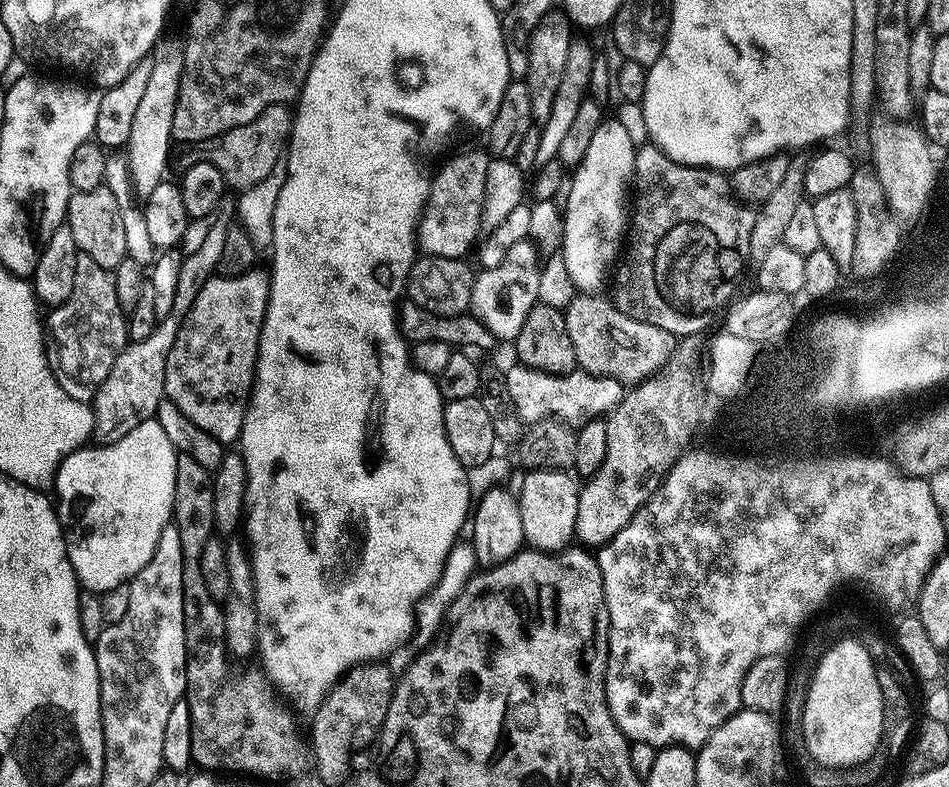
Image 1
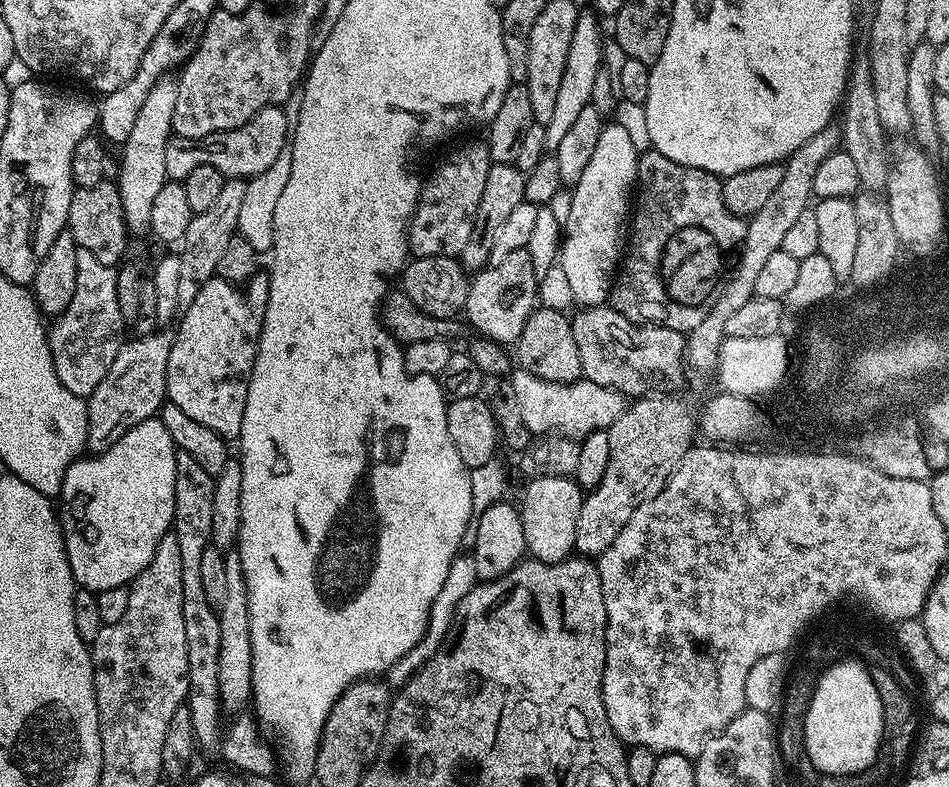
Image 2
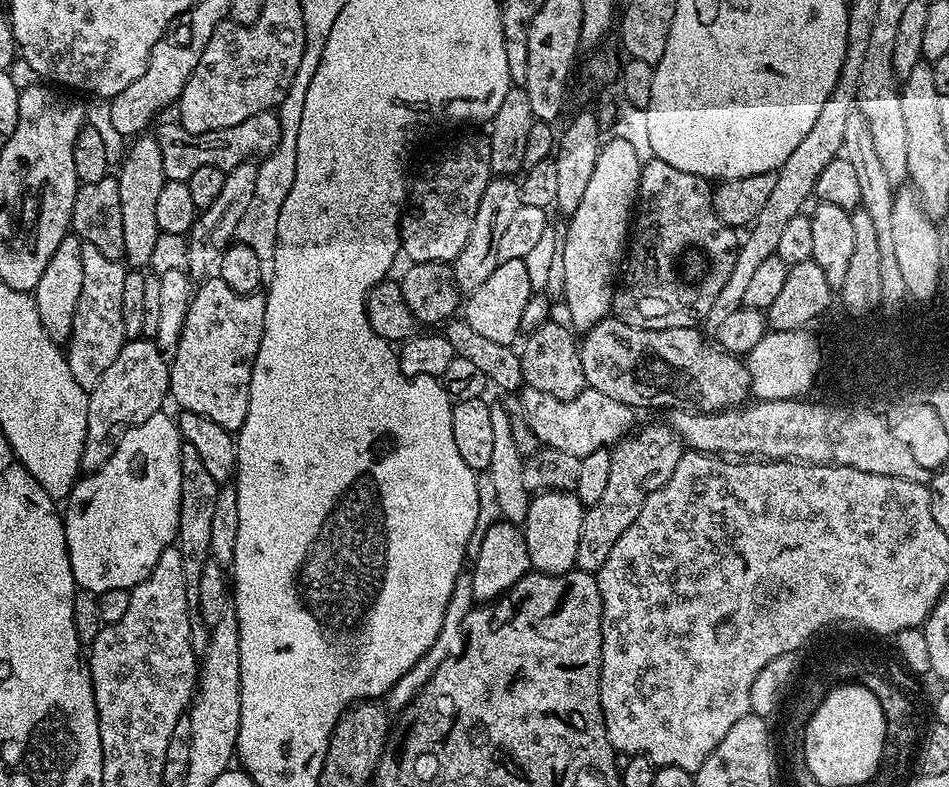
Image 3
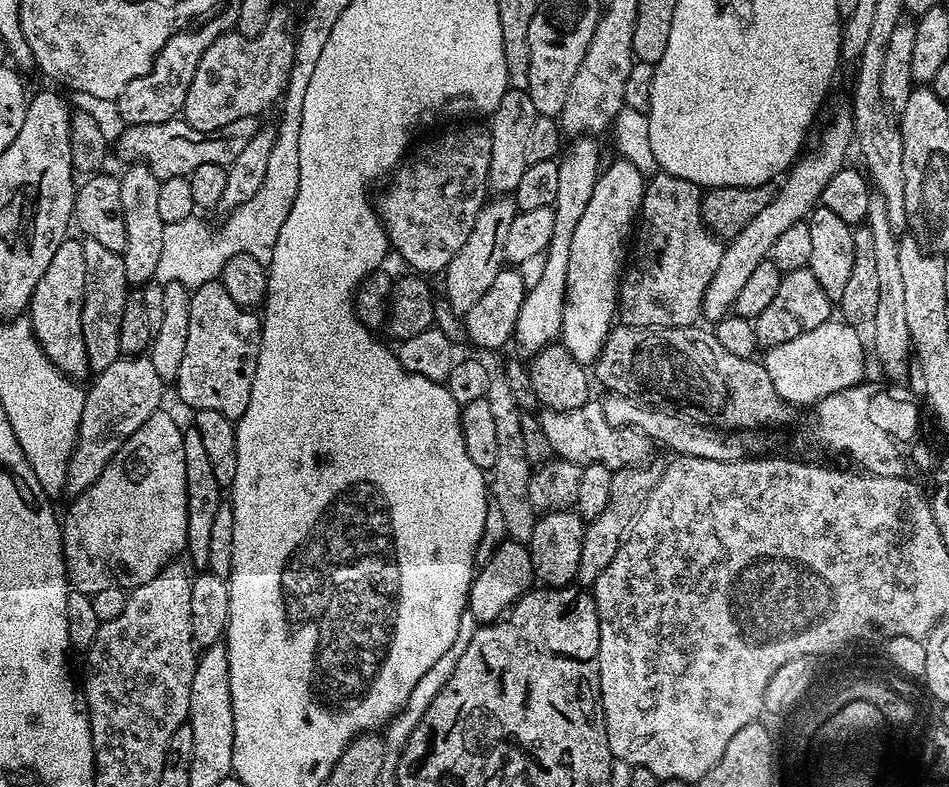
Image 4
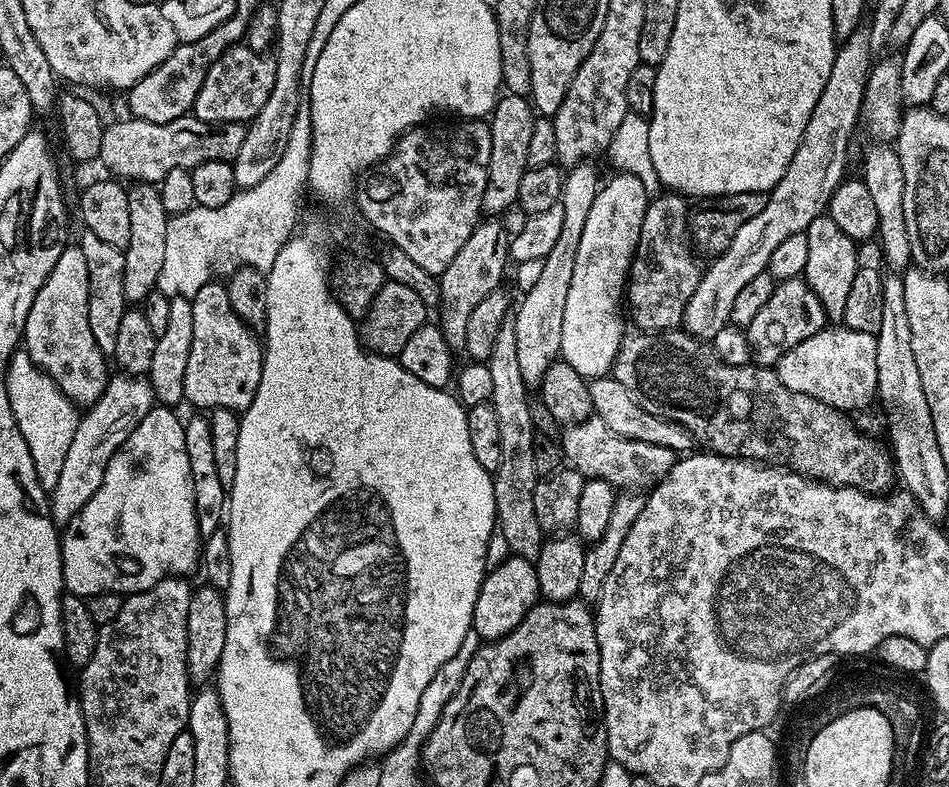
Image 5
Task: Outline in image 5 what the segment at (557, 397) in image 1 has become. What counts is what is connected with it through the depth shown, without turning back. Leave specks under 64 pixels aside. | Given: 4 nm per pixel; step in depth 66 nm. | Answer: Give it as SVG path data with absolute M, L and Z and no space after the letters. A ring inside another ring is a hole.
M595 414L577 424L567 425L562 432L562 456L571 467L593 480L610 482L617 490L648 490L660 483L676 465L677 453L666 446L654 446L641 440L627 440L602 422Z

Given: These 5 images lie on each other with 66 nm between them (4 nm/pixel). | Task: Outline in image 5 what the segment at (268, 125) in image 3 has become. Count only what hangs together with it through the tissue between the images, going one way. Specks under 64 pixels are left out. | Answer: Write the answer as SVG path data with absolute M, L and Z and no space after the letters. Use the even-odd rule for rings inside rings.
M194 114L178 118L174 122L155 124L135 118L109 123L102 134L102 150L99 163L109 168L111 175L128 182L156 184L170 170L197 168L202 162L227 160L231 162L242 142L245 141L247 127L244 124L211 125L198 119Z

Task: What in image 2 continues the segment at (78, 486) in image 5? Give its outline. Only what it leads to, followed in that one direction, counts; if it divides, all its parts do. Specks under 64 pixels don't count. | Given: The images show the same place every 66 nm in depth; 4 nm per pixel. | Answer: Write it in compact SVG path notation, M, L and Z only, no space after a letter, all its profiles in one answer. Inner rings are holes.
M155 333L151 336L133 337L119 348L114 365L106 372L98 386L87 397L87 442L85 447L91 455L100 455L112 448L114 442L126 430L155 417L167 399L165 390L166 364L172 336Z

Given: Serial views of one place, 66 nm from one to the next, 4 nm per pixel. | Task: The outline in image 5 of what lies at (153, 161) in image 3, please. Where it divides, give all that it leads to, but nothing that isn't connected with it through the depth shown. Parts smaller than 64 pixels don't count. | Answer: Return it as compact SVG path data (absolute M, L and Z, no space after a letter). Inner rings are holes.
M133 183L128 188L128 201L130 202L130 242L122 250L124 253L122 290L125 301L142 302L147 298L148 292L156 288L158 274L162 274L169 214L162 206L160 189L156 184Z

